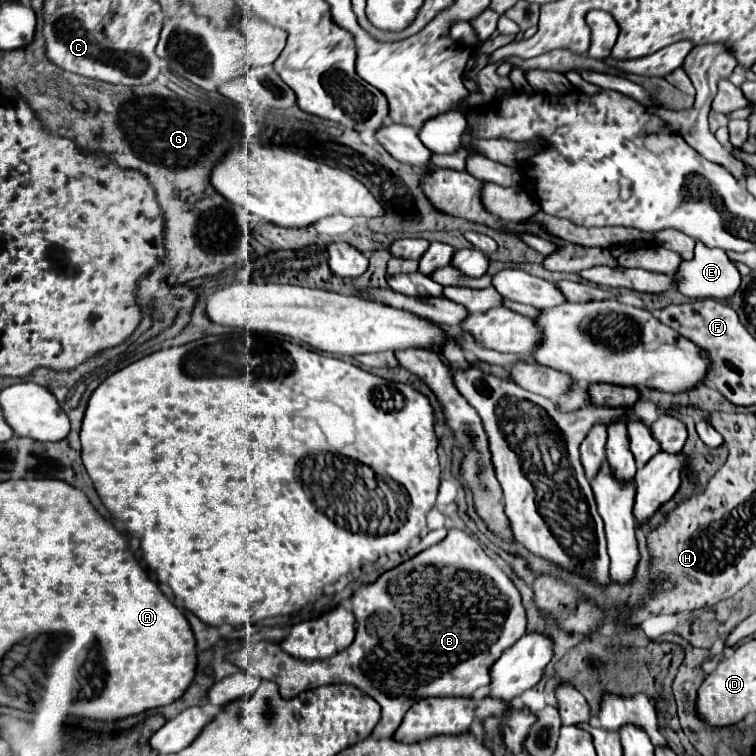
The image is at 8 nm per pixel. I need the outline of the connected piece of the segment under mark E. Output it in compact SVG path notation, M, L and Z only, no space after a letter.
M695 240L695 256L693 260L683 260L679 268L671 274L675 280L675 290L681 292L687 298L729 298L733 292L737 292L741 274L735 268L735 264L727 258L725 250L721 248L709 248L701 240Z

